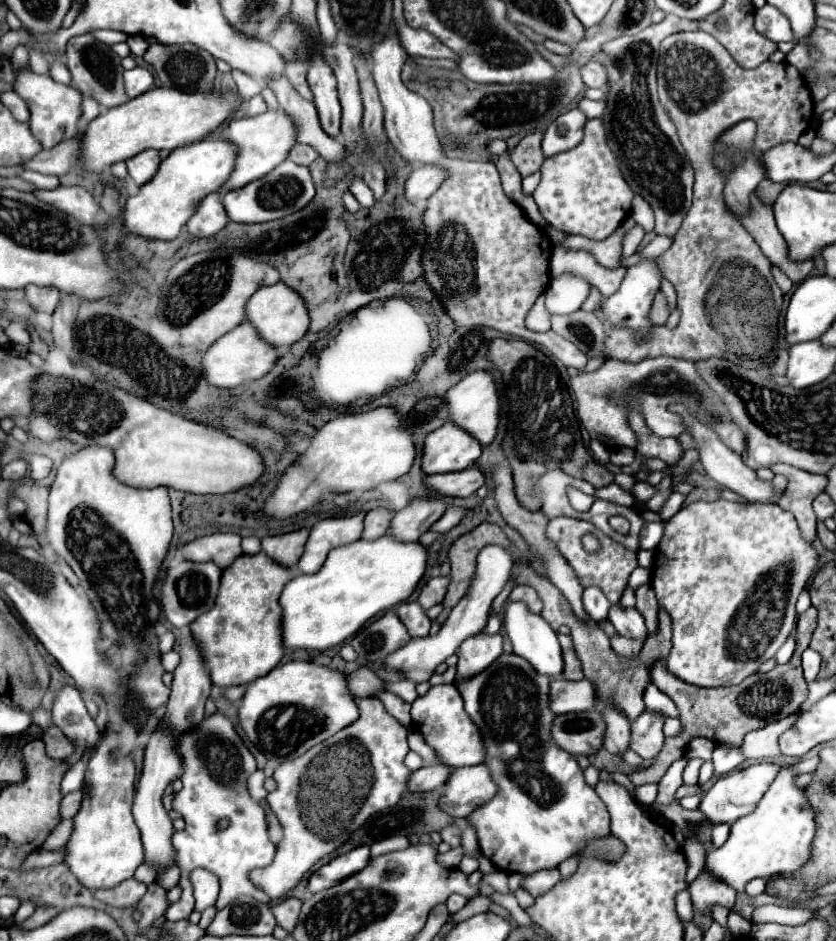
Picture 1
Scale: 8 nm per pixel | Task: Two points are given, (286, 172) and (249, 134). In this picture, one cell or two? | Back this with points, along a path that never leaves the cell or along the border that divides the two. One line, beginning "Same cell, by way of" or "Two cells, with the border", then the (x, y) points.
Two cells, with the border (223, 195), (229, 191), (240, 189), (251, 183), (251, 181), (261, 179), (261, 177), (275, 169), (277, 165), (287, 161)

